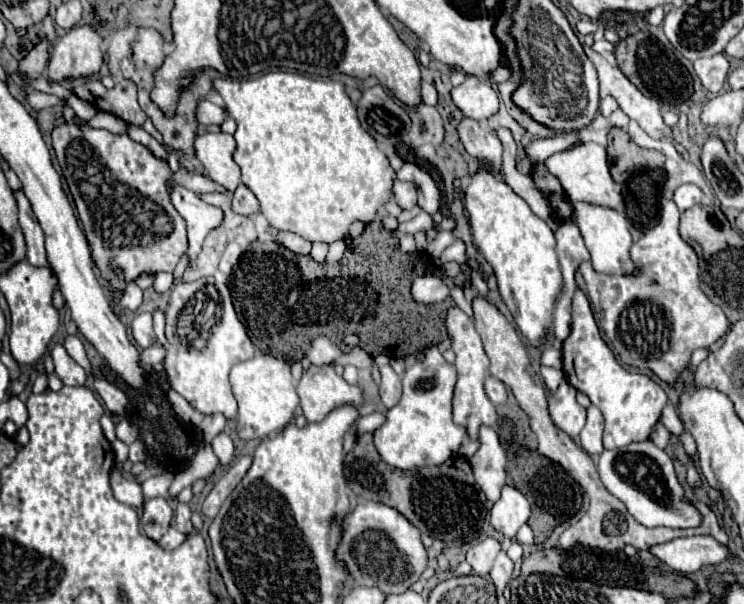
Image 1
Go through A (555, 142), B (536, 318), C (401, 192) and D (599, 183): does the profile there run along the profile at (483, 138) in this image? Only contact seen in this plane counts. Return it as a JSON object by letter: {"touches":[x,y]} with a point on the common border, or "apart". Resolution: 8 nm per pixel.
{"A":"apart","B":{"touches":[490,168]},"C":"apart","D":"apart"}

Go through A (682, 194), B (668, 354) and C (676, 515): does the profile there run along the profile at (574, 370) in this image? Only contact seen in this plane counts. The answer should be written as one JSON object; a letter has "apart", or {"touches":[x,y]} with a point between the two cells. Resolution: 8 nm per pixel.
{"A":"apart","B":{"touches":[609,345]},"C":{"touches":[625,444]}}

